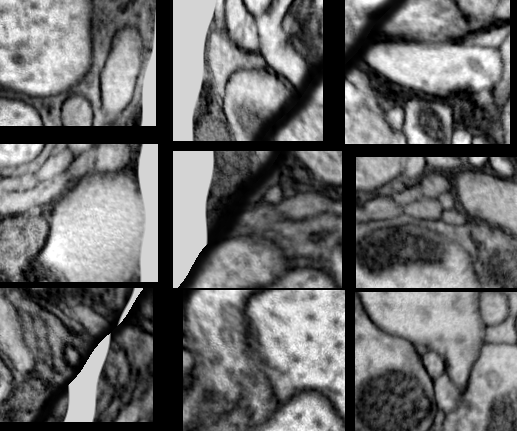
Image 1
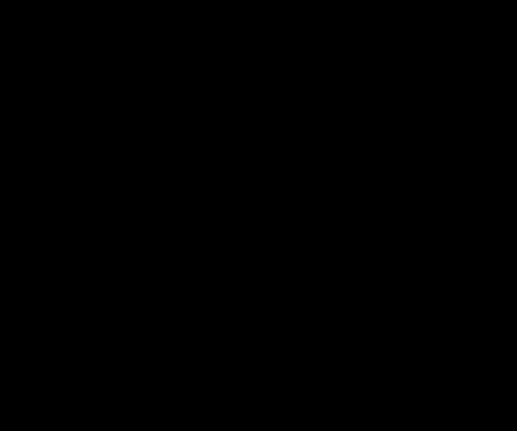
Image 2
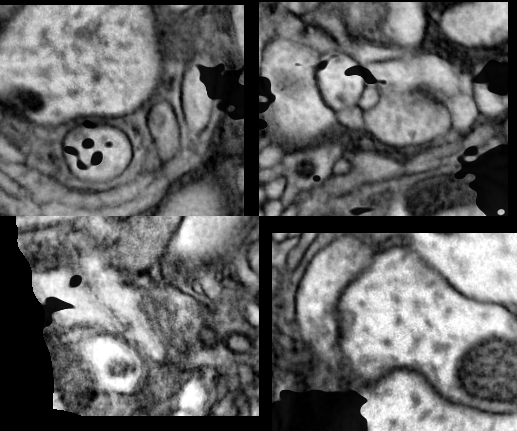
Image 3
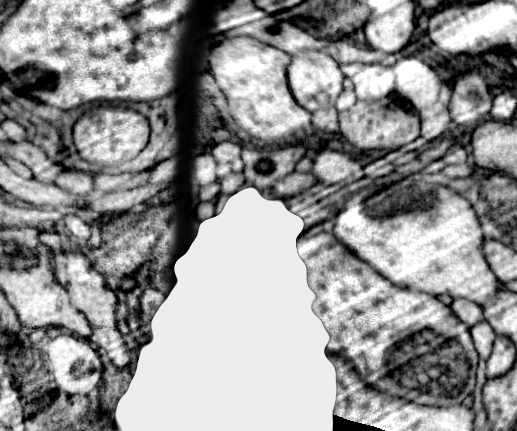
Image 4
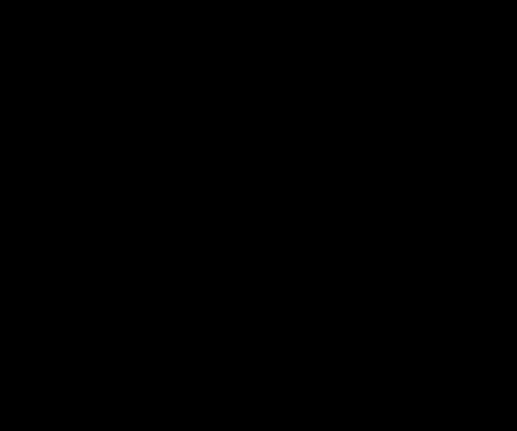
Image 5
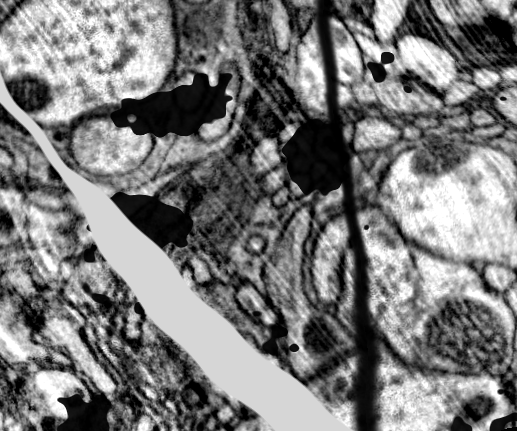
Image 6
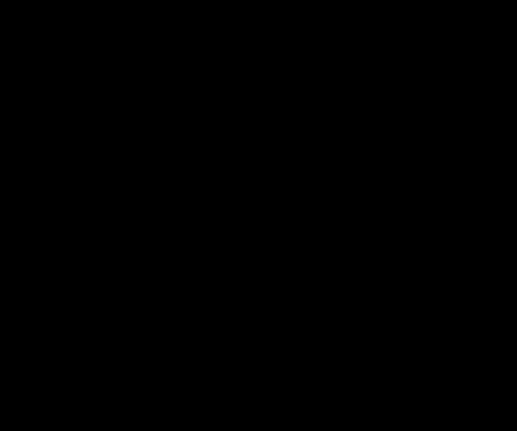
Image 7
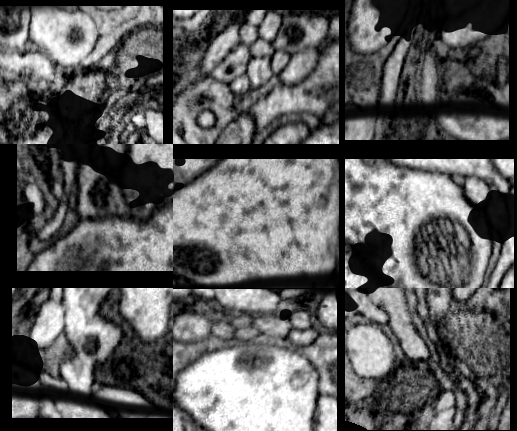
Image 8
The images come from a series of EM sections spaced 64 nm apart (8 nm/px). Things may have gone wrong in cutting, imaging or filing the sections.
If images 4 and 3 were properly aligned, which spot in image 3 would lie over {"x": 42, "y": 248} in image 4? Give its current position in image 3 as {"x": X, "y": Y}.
{"x": 61, "y": 249}

